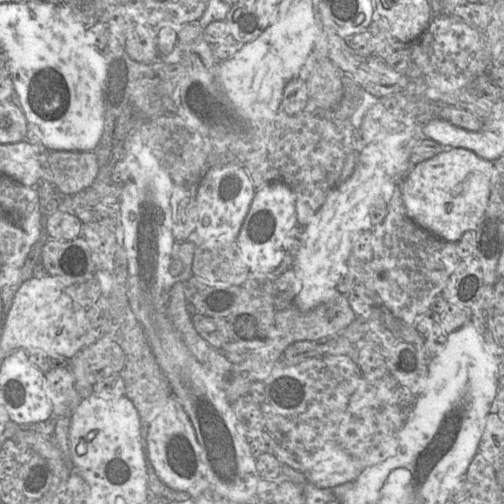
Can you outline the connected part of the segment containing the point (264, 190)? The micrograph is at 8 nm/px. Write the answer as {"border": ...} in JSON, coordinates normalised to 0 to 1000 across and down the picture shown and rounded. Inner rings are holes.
{"border":[[[560,361],[508,375],[490,429],[468,472],[480,518],[498,542],[534,542],[558,520],[585,472],[595,472],[583,381]]]}

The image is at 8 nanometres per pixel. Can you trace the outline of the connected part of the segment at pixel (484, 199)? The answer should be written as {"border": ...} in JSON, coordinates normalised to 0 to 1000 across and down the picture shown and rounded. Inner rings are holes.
{"border":[[[915,292],[877,300],[819,327],[796,361],[808,425],[853,462],[905,482],[915,514],[942,508],[942,456],[958,438],[968,407],[978,329],[978,319]]]}

